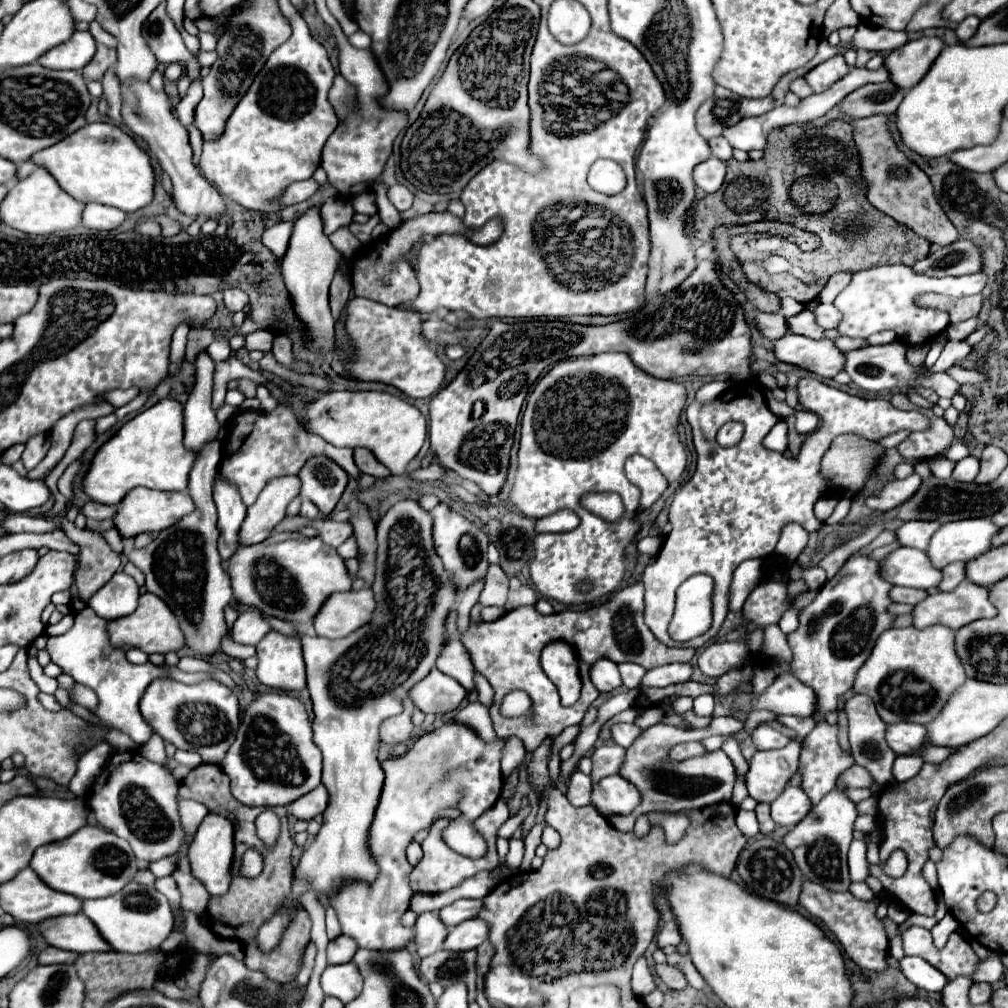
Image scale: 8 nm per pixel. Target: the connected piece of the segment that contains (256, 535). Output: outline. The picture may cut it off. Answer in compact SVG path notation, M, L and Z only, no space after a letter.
M297 476L273 478L261 490L257 502L247 508L247 518L241 526L239 540L243 546L263 542L269 532L285 518L285 508L299 496L301 480Z

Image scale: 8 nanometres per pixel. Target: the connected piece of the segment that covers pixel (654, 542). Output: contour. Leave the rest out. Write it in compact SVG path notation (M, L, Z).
M647 536L637 542L637 549L643 554L655 556L661 548L661 538L659 536Z

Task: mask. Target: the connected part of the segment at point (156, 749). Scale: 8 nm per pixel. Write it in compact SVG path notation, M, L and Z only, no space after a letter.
M153 734L145 744L141 744L139 752L143 754L143 758L149 758L149 760L159 762L159 764L163 764L167 758L165 756L165 742L157 734Z

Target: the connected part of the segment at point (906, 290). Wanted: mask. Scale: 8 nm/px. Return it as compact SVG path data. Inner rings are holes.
M875 266L869 270L861 270L853 274L849 286L835 298L835 308L841 312L841 322L837 332L849 338L869 338L881 330L893 330L897 338L907 346L919 346L942 333L949 325L949 315L937 308L923 308L915 300L925 292L939 292L945 296L961 298L979 294L985 288L987 276L983 272L967 274L967 276L945 276L931 278L923 274L915 274L909 266Z

